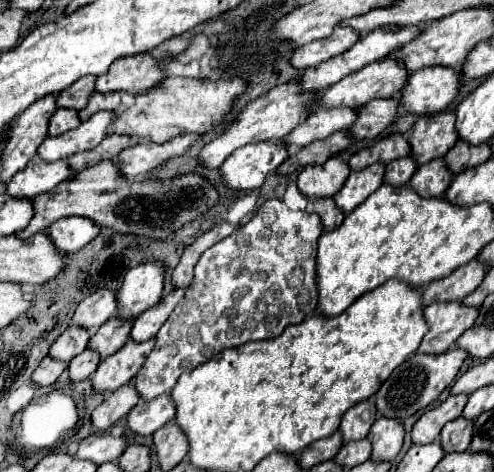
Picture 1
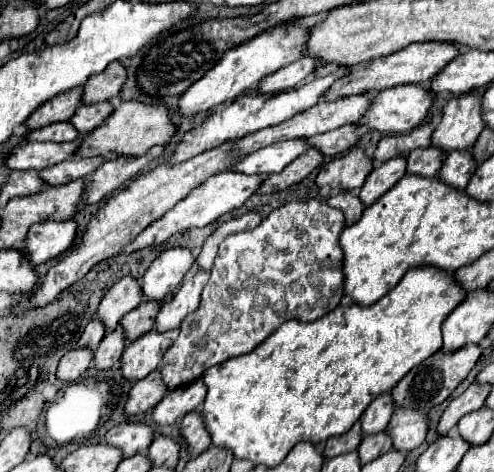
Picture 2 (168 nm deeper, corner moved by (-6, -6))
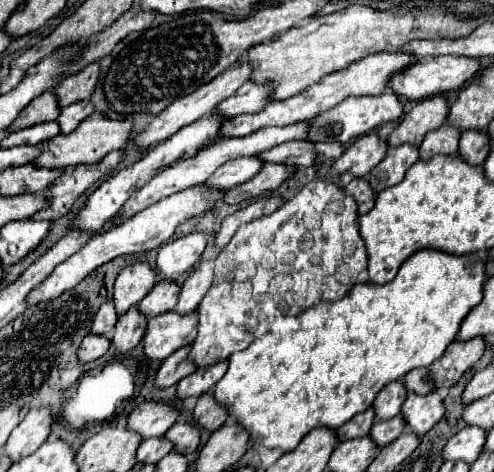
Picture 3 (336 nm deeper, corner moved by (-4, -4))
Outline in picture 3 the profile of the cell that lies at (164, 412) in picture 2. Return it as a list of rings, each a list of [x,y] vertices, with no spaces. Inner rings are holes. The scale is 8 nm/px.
[[[225,359],[225,361],[219,361],[219,363],[215,363],[215,365],[201,367],[201,369],[197,369],[195,373],[191,373],[189,377],[181,379],[181,381],[179,381],[179,389],[177,389],[177,397],[179,397],[179,399],[185,399],[185,397],[191,397],[191,395],[199,397],[199,395],[207,393],[207,391],[213,389],[215,383],[225,375],[227,365],[229,365],[229,361]]]

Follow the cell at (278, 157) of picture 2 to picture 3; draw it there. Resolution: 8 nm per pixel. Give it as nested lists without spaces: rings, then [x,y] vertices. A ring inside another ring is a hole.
[[[241,157],[241,159],[231,159],[227,163],[223,163],[203,185],[207,189],[215,189],[215,191],[227,191],[235,185],[241,185],[245,181],[249,181],[249,177],[253,177],[257,173],[257,169],[261,169],[263,161],[257,161],[257,157]]]

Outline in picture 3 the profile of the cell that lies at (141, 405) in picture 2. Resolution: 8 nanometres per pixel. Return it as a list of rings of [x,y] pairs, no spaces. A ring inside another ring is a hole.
[[[191,345],[181,347],[163,361],[163,365],[157,373],[157,379],[155,379],[157,387],[161,387],[161,389],[171,387],[171,385],[179,383],[183,377],[191,375],[197,369],[197,365],[189,359],[189,351],[191,351]]]

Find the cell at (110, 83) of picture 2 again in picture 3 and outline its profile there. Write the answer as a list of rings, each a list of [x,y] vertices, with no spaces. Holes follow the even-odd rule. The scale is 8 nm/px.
[[[91,63],[85,69],[81,69],[79,73],[65,77],[61,81],[61,85],[57,85],[57,89],[53,89],[57,95],[59,107],[67,107],[71,103],[89,99],[97,85],[97,79],[99,79],[99,63]]]

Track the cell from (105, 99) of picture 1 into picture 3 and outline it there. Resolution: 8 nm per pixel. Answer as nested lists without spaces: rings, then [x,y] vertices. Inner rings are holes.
[[[79,101],[79,103],[73,103],[69,107],[63,107],[61,109],[61,115],[57,117],[57,123],[61,127],[61,133],[63,135],[71,133],[91,113],[93,113],[93,103],[91,101]]]

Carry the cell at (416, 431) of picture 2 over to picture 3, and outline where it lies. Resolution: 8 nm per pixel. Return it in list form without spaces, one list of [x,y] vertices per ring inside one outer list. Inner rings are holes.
[[[431,391],[429,395],[409,393],[409,397],[401,409],[401,415],[405,417],[405,421],[413,433],[425,435],[435,423],[441,421],[441,417],[445,415],[445,405],[437,391]]]

